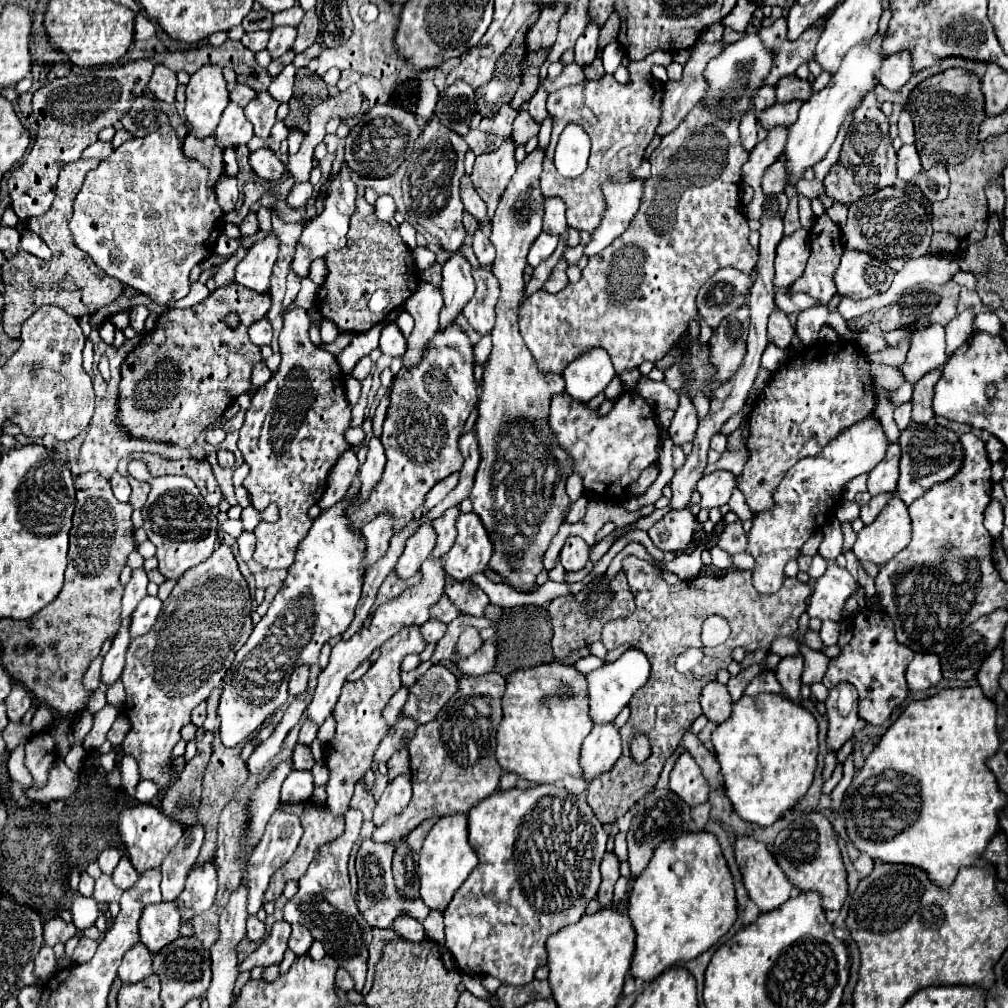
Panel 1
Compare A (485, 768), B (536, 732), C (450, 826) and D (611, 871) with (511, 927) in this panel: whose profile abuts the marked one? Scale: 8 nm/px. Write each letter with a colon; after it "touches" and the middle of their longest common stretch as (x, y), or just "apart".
A: touches (482, 799)
B: touches (547, 783)
C: touches (473, 868)
D: touches (600, 874)

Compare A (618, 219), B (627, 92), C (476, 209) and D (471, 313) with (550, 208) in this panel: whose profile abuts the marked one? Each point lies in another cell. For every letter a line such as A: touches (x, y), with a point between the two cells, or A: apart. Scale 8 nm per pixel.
A: apart
B: touches (565, 206)
C: apart
D: apart

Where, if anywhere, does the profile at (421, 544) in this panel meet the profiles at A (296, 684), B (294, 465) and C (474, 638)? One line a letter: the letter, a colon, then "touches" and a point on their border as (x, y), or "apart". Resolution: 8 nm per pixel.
A: apart
B: apart
C: apart

